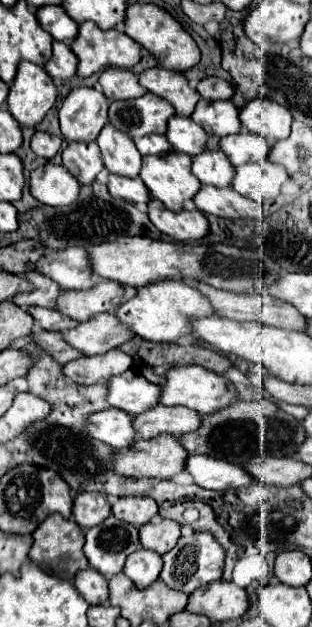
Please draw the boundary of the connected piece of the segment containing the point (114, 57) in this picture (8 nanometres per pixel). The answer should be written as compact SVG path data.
M94 21L80 25L80 31L70 47L78 57L76 75L80 77L90 77L106 67L130 69L140 61L140 45L136 41L116 29L102 31Z

